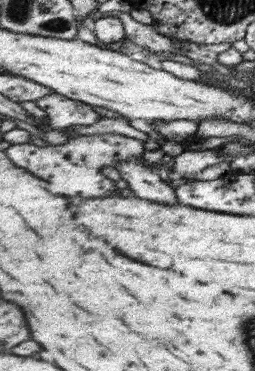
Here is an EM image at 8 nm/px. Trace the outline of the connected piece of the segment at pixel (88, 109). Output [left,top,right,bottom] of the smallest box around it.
[35,91,102,130]

